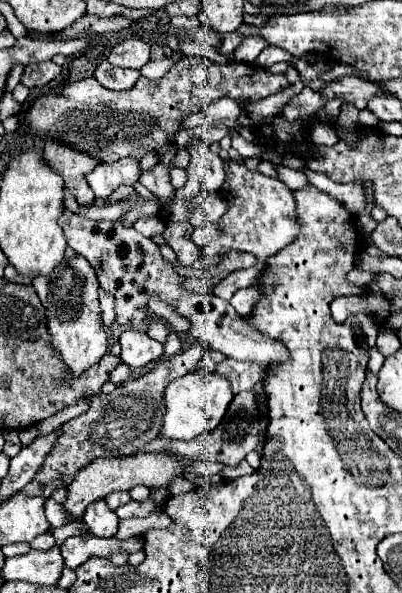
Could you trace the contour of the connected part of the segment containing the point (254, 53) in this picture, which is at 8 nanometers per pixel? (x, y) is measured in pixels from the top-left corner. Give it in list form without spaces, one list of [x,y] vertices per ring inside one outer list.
[[[247,37],[233,52],[233,60],[236,62],[253,63],[260,52],[267,47],[268,44],[262,37]]]

